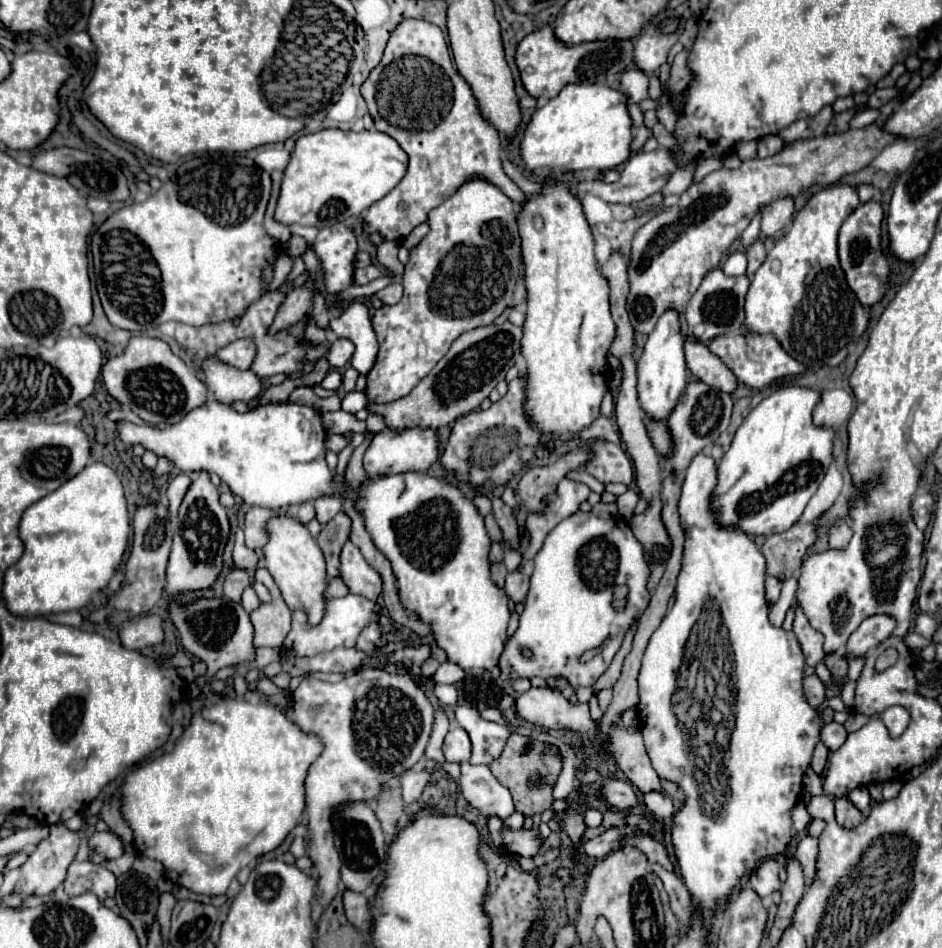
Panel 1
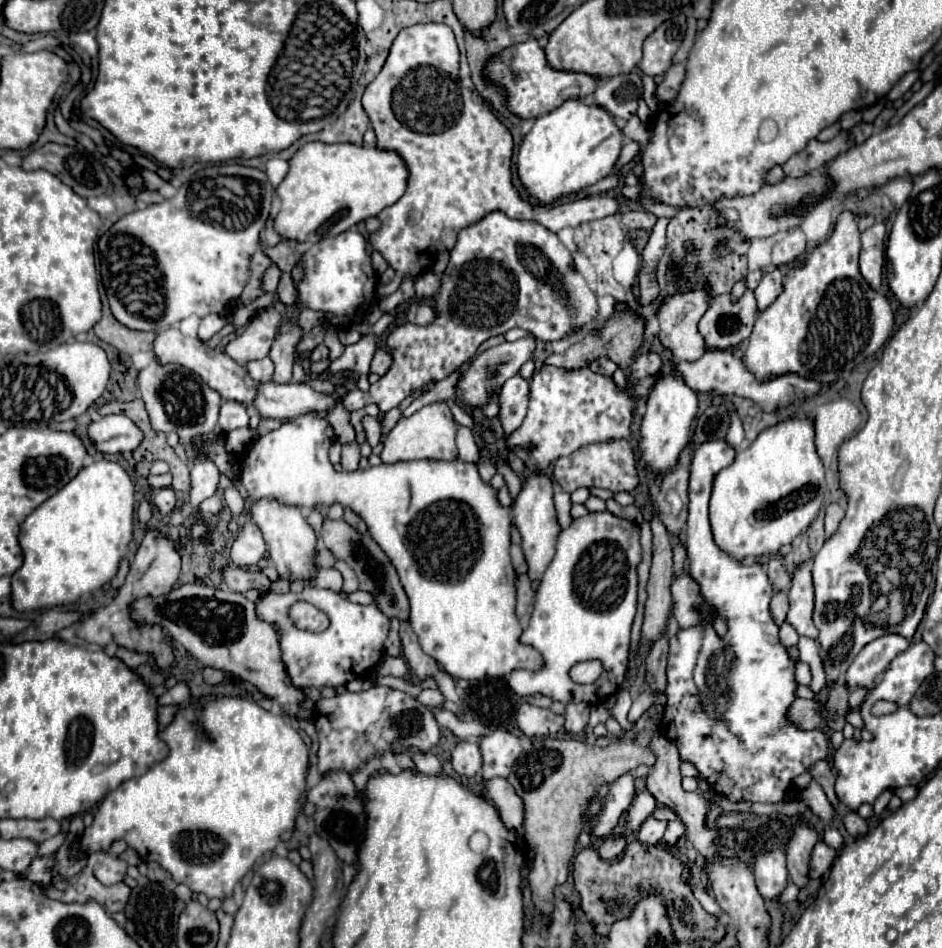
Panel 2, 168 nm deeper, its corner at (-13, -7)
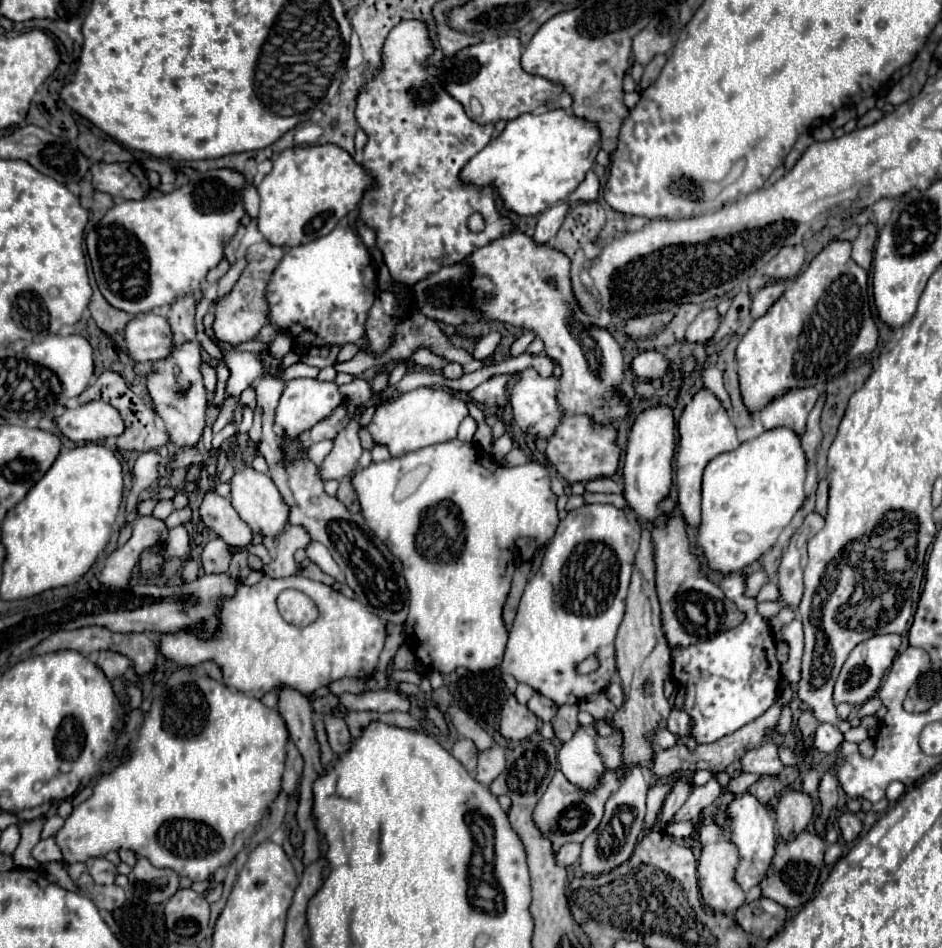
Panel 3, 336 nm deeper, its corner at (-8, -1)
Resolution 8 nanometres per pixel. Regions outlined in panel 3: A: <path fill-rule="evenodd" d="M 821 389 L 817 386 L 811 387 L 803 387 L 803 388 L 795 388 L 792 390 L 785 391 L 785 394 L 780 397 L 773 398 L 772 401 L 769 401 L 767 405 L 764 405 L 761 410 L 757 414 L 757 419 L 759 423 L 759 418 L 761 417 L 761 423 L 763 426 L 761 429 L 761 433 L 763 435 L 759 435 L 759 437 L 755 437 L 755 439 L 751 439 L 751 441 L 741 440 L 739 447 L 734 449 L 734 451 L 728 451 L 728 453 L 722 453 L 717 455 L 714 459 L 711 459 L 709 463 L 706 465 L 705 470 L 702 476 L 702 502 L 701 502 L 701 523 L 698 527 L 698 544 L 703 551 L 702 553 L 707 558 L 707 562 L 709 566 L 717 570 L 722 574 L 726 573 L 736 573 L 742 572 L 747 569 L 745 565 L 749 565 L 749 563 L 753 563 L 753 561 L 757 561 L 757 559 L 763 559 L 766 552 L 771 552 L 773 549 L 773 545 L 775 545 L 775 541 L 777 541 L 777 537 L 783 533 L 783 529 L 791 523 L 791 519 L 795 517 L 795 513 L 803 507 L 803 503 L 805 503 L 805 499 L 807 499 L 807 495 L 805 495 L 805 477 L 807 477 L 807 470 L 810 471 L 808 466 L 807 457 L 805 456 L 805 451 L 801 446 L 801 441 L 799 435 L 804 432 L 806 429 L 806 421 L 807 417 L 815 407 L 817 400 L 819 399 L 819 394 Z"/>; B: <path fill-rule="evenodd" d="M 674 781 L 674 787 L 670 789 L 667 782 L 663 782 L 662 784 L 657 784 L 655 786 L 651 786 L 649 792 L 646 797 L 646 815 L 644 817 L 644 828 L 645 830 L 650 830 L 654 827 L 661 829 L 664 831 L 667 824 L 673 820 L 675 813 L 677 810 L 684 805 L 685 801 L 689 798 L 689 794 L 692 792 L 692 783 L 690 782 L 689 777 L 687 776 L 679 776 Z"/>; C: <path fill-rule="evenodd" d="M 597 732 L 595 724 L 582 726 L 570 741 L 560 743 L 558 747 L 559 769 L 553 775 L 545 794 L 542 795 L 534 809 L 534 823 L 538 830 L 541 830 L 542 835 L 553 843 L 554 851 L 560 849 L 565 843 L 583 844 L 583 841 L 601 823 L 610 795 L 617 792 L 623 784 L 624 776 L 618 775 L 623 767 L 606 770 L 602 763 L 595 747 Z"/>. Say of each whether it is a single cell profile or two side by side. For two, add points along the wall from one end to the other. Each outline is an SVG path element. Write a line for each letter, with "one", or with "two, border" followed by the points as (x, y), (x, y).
A: two, border (763, 430), (776, 426), (786, 426), (799, 434)
B: two, border (670, 790), (665, 795), (660, 811), (656, 815), (655, 826)
C: two, border (559, 769), (570, 782), (582, 789), (591, 789), (595, 786), (605, 769)

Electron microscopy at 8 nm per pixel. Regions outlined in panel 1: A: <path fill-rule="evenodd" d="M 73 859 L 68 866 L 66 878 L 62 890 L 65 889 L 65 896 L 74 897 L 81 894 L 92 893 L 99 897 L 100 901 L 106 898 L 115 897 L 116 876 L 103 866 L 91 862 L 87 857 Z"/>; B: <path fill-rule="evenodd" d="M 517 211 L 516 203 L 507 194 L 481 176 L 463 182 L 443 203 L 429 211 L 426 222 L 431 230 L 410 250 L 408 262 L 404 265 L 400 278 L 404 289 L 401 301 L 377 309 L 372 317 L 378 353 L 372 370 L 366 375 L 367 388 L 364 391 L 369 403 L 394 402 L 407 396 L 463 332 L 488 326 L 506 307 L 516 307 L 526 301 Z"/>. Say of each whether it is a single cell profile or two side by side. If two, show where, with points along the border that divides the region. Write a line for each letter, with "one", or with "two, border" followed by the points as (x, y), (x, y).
A: one
B: one

